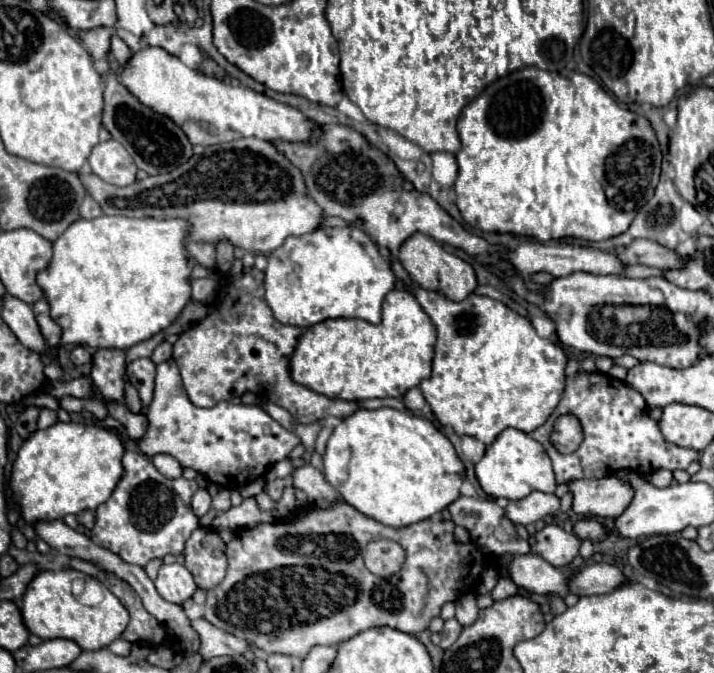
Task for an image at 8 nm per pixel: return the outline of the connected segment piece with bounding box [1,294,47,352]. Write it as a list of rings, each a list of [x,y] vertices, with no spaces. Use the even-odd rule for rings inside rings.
[[[9,294],[1,296],[1,300],[3,300],[1,318],[13,330],[13,334],[19,338],[19,342],[35,352],[47,352],[47,344],[41,338],[41,332],[33,318],[31,306],[9,296]]]

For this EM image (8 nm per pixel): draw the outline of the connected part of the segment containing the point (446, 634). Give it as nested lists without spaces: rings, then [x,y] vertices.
[[[455,618],[447,620],[447,622],[445,622],[445,628],[443,628],[443,632],[441,632],[441,648],[447,650],[447,648],[459,638],[461,630],[463,630],[463,626],[461,626]]]

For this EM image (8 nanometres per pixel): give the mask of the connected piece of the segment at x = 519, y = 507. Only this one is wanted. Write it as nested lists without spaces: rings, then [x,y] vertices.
[[[531,492],[523,500],[509,502],[505,506],[505,516],[515,526],[529,526],[543,520],[547,514],[555,514],[559,510],[559,498],[555,494]]]

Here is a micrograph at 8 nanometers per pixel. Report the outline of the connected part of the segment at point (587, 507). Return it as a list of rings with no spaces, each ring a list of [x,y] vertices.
[[[617,476],[573,480],[569,492],[573,494],[571,510],[583,518],[617,518],[633,498],[633,490],[619,482]]]

